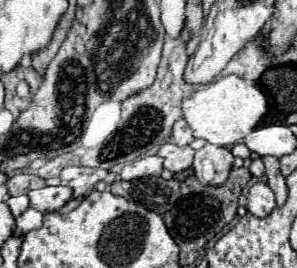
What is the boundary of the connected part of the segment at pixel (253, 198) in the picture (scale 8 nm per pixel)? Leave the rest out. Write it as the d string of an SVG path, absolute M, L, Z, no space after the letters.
M257 182L249 188L249 194L247 194L247 210L253 214L253 216L267 216L273 212L275 208L275 194L273 190L265 184L265 182Z

